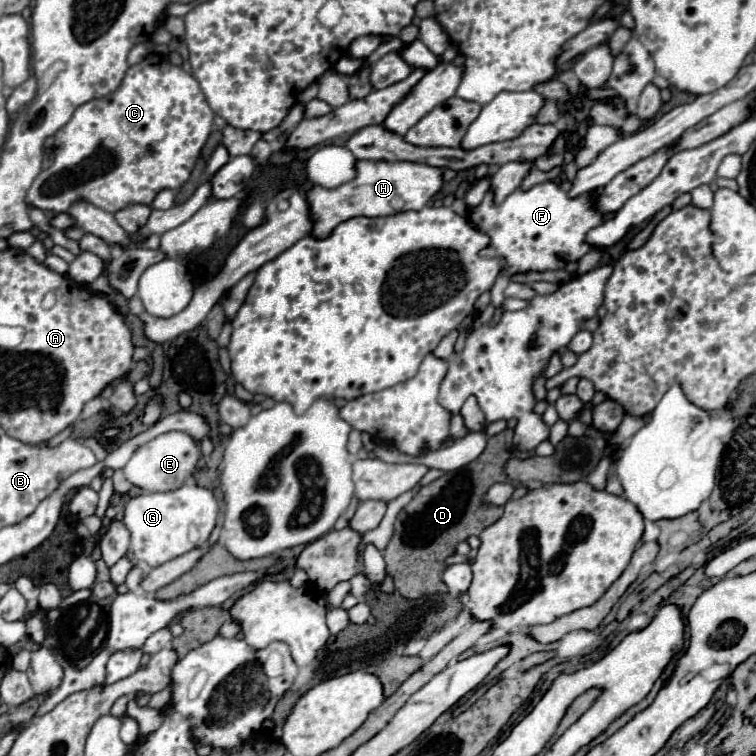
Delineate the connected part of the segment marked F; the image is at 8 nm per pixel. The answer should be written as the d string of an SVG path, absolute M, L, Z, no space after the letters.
M546 181L534 185L528 191L516 189L502 203L496 203L494 193L488 191L480 205L468 207L466 215L476 231L490 237L488 247L484 247L480 255L504 259L500 273L504 273L506 277L512 277L516 273L542 273L562 269L566 261L576 263L582 255L592 251L592 245L586 243L586 233L592 227L602 225L604 215L596 209L596 191L570 197L570 189L570 181Z

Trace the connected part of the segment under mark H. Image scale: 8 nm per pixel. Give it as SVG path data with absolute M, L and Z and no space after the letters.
M358 161L358 175L354 181L340 185L336 189L322 189L320 185L312 187L308 191L308 203L310 203L310 217L314 221L314 235L326 237L338 221L346 221L346 217L384 217L398 211L418 211L422 209L434 193L442 187L442 171L434 169L430 165L418 165L410 161Z

